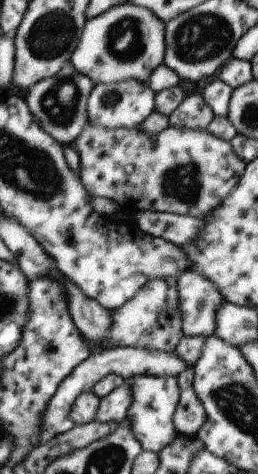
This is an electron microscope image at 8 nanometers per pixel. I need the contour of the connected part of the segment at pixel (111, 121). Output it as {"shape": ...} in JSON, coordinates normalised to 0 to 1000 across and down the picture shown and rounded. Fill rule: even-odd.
{"shape":[[[481,169],[450,177],[372,177],[333,215],[341,262],[364,262],[411,274],[543,270],[558,253],[597,236],[597,228],[605,228],[605,194],[574,177],[550,177],[535,169]]]}

